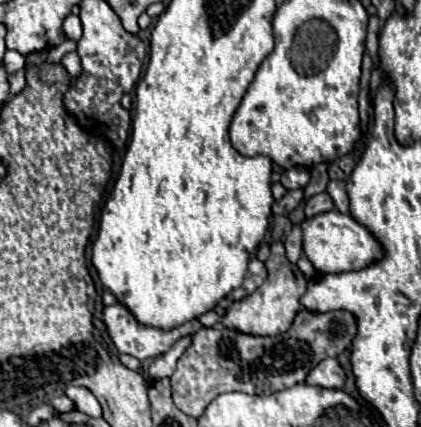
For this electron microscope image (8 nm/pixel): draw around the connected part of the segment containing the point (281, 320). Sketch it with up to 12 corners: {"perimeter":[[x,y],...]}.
{"perimeter":[[272,243],[266,281],[234,301],[224,327],[252,335],[290,329],[308,281]]}

